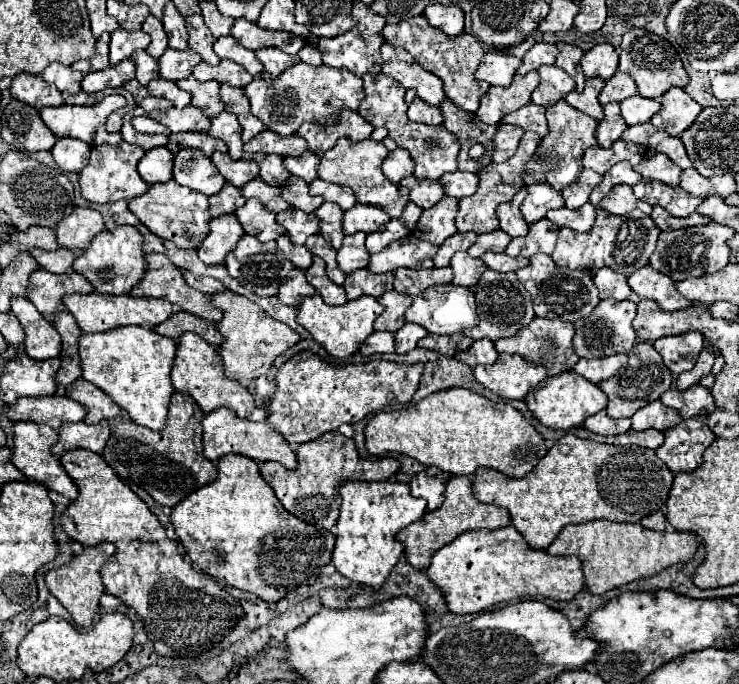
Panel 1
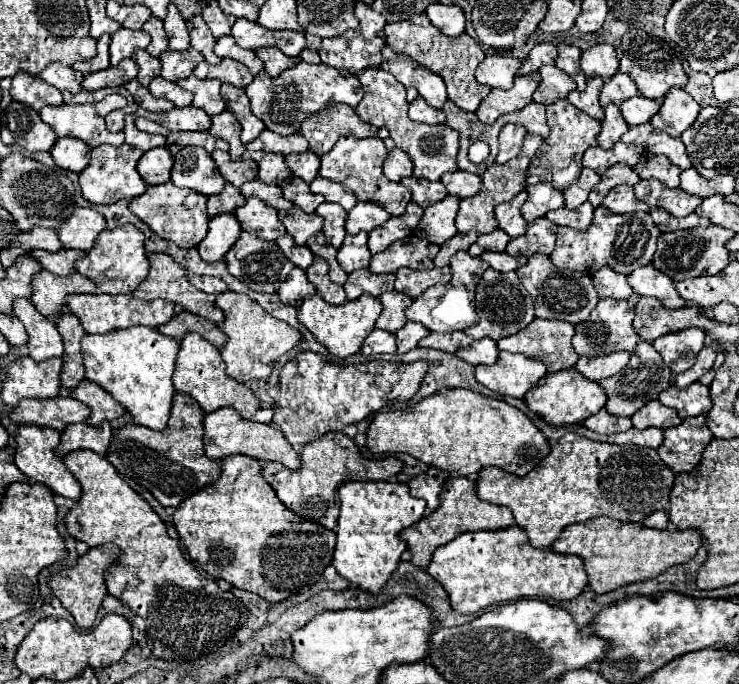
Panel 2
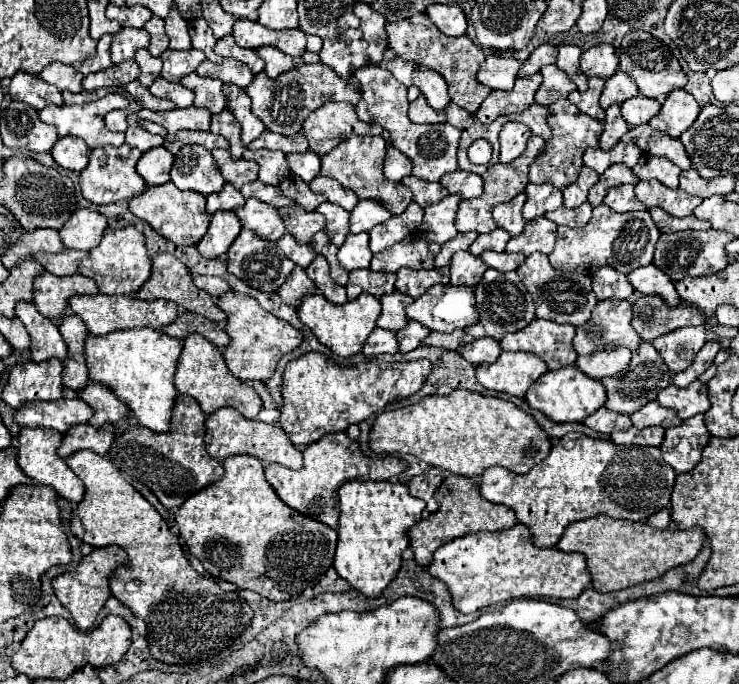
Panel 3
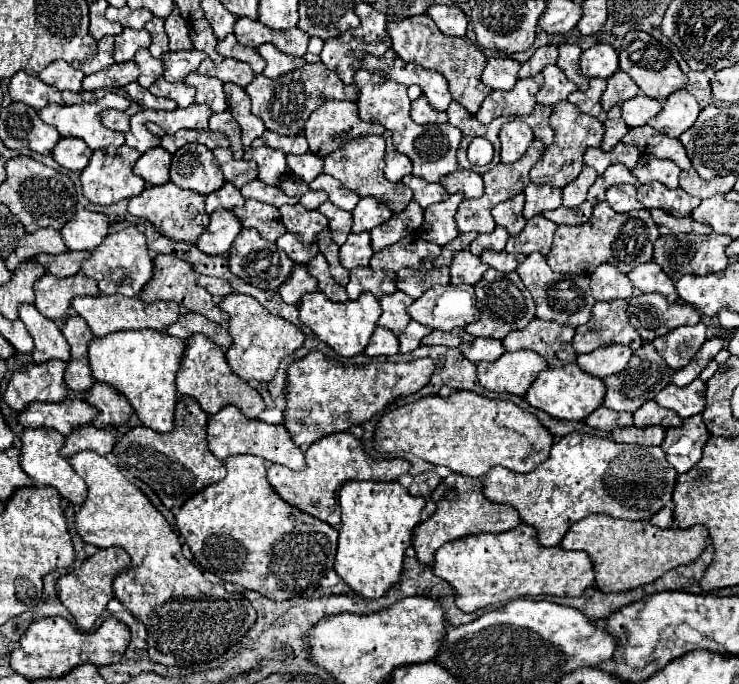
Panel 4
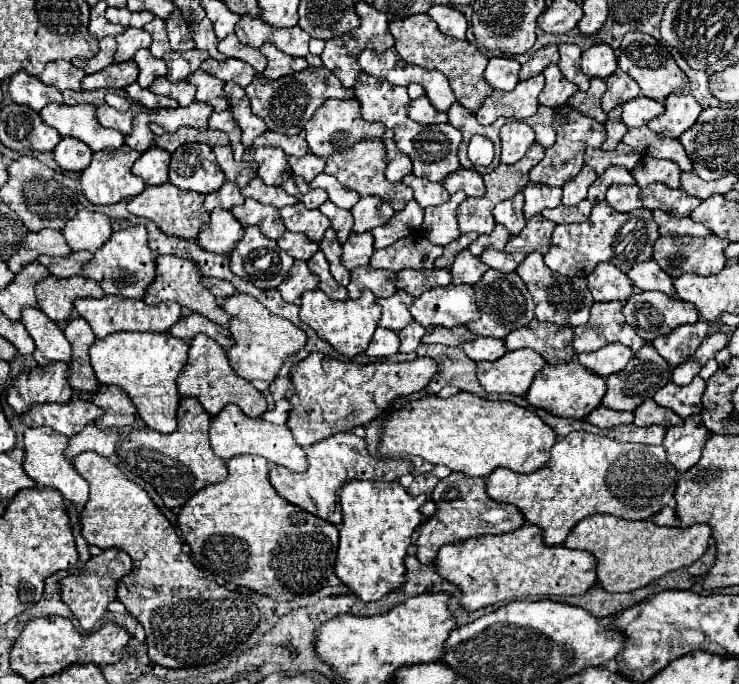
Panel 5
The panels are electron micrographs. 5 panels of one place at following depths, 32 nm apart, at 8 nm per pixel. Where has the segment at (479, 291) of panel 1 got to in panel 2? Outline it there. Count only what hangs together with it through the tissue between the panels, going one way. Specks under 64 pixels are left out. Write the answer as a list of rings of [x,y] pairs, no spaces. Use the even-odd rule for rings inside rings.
[[[488,268],[476,286],[476,308],[478,308],[480,322],[476,326],[470,326],[464,330],[464,334],[472,336],[474,340],[480,340],[486,336],[492,340],[500,340],[504,336],[512,336],[512,334],[520,332],[522,328],[526,328],[534,320],[532,296],[522,286],[516,272],[502,274],[502,272]]]

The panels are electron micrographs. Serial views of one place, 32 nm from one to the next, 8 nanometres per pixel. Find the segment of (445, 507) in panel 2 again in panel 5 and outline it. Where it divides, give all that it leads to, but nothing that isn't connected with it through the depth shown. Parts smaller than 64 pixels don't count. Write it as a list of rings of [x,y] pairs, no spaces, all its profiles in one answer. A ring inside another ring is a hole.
[[[452,472],[448,478],[440,480],[432,492],[432,500],[436,504],[436,514],[428,518],[416,530],[416,558],[422,564],[432,564],[436,560],[438,550],[444,544],[460,542],[466,538],[482,536],[482,534],[506,534],[524,524],[522,514],[512,504],[494,502],[486,496],[486,484],[482,478],[470,478],[460,472]]]

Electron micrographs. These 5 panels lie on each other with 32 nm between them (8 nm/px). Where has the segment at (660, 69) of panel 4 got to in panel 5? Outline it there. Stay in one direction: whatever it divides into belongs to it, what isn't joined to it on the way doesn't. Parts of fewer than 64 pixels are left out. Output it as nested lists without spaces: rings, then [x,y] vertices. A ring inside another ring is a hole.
[[[630,32],[624,36],[622,46],[620,46],[618,64],[620,64],[622,72],[630,74],[638,82],[644,96],[658,100],[658,102],[664,102],[666,96],[684,90],[684,86],[688,84],[686,74],[678,68],[676,60],[670,56],[670,52],[666,48],[662,48],[656,38],[644,34],[644,32]],[[652,66],[660,66],[660,68],[652,68]]]

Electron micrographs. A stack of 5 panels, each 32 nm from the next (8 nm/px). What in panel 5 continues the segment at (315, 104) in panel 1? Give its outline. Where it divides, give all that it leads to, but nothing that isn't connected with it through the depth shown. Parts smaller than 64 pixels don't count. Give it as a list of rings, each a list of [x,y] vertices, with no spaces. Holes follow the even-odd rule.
[[[308,66],[300,74],[288,74],[278,80],[270,80],[270,78],[264,78],[262,74],[258,74],[252,80],[252,84],[246,88],[246,94],[252,102],[252,112],[266,122],[268,130],[294,136],[294,134],[302,132],[304,124],[318,110],[318,106],[322,106],[324,100],[354,98],[354,88],[344,88],[340,84],[340,80],[336,78],[336,74],[330,72],[326,66]]]

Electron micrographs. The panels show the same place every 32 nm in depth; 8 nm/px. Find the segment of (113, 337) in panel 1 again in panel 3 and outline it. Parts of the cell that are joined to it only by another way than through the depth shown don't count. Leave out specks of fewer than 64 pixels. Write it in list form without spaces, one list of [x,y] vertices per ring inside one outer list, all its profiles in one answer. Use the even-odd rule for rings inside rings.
[[[152,328],[116,330],[106,336],[88,336],[84,340],[84,356],[90,380],[110,388],[114,396],[130,408],[138,424],[154,432],[166,432],[170,426],[170,412],[178,394],[174,388],[174,368],[180,352],[180,340]]]

